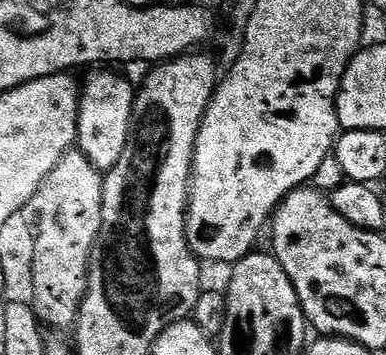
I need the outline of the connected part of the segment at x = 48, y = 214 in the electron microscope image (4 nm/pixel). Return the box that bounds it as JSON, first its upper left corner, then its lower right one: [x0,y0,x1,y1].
[25,148,103,329]

